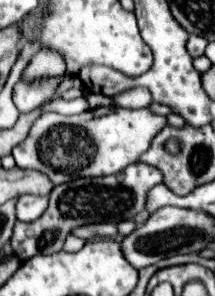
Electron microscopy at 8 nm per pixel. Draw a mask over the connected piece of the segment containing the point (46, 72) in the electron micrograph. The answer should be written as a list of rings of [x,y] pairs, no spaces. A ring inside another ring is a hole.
[[[42,49],[38,51],[28,67],[22,73],[22,79],[32,83],[32,81],[42,81],[42,79],[56,79],[64,73],[64,57],[60,57],[58,53],[52,53],[50,49]]]

